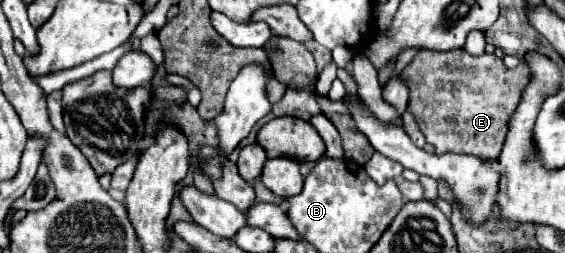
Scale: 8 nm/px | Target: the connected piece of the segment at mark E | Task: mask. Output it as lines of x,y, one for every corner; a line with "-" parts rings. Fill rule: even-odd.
422,49
406,65
402,77
410,87
408,109
414,113
426,141
434,145
436,155
466,153
482,161
496,161
502,151
508,115
516,107
530,73
524,63
508,69
494,53
472,57
464,49

